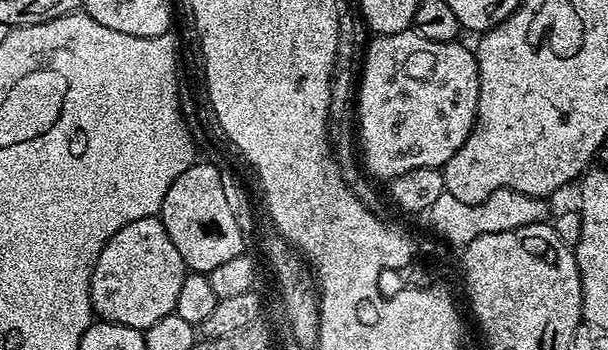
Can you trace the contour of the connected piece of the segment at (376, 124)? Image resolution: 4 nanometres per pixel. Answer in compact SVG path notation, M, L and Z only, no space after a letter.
M415 31L381 33L371 39L362 53L364 74L358 77L358 149L364 152L365 167L383 179L418 167L440 169L466 143L476 124L480 76L475 52L459 40L435 41Z

